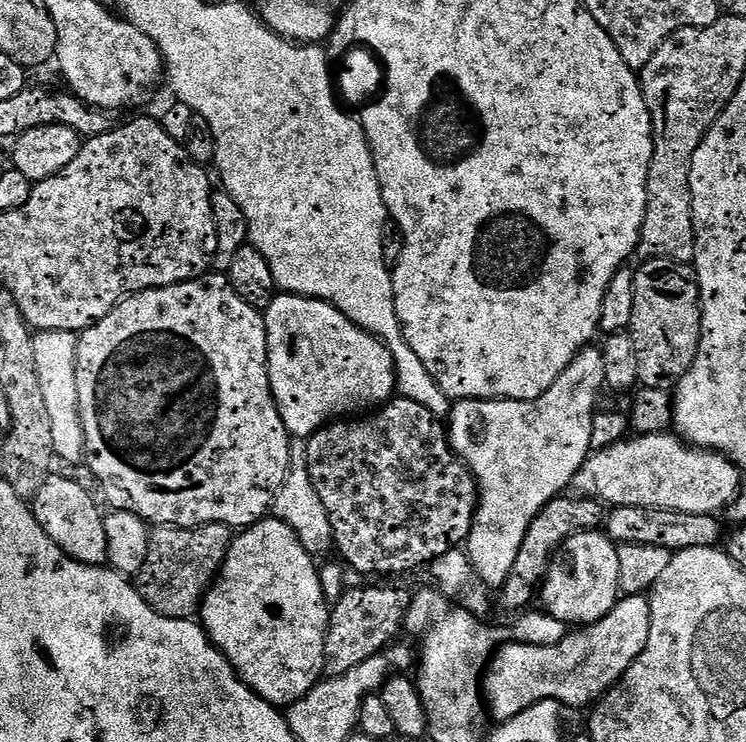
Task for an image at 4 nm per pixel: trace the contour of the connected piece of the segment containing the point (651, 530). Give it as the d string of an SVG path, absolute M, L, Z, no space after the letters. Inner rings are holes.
M613 507L607 513L602 528L617 546L629 544L632 548L661 548L667 554L675 554L682 550L717 547L726 536L725 525L720 525L718 520L715 515L676 513L668 509Z

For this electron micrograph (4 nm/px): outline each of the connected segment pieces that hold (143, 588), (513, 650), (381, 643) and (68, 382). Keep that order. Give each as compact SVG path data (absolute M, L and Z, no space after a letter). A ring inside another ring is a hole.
M204 524L201 528L153 527L148 534L146 562L134 578L136 591L158 615L171 620L192 620L200 611L204 593L219 576L233 539L233 529L225 524Z
M628 596L616 601L616 605L598 622L577 627L569 631L560 644L534 646L533 644L506 644L496 649L486 668L482 680L482 692L486 697L486 708L496 722L514 719L516 715L544 700L554 700L569 709L583 704L592 706L608 689L613 688L624 677L626 670L642 654L646 638L650 636L650 608L648 596Z
M349 587L330 608L324 647L325 669L332 676L342 676L351 668L362 666L368 658L381 655L399 637L396 635L400 628L402 632L405 627L409 603L409 593L400 588Z
M42 332L38 336L38 363L42 395L46 401L46 410L50 414L50 427L54 437L54 450L59 459L68 464L76 464L85 459L84 431L78 406L78 374L76 373L76 345L78 336L75 332Z

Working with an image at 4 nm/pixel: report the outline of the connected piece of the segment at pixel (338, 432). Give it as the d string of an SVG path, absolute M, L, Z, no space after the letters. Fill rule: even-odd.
M396 398L375 414L325 424L307 437L310 482L328 515L335 551L340 551L339 559L349 569L364 576L412 572L467 541L478 503L478 485L467 463L453 452L449 433L440 424L426 406Z

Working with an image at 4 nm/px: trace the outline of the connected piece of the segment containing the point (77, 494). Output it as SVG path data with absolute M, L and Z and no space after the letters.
M53 475L38 490L30 507L46 534L68 557L79 564L103 565L108 559L108 543L104 530L104 516L92 496L76 480Z

